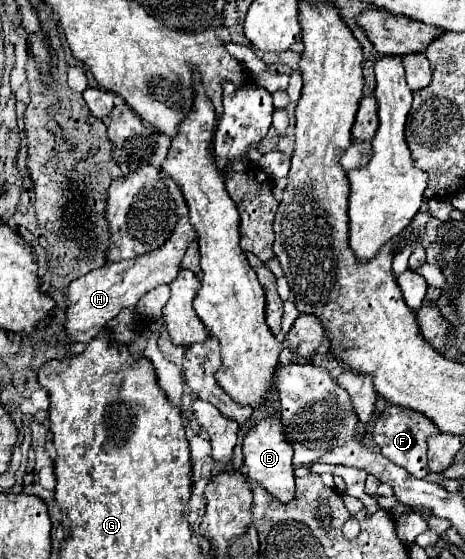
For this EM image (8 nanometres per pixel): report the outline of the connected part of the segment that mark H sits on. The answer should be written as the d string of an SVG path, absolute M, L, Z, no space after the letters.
M165 178L165 184L177 204L177 220L179 220L173 234L167 238L167 242L149 254L135 256L133 260L105 264L69 284L69 288L67 288L69 308L67 308L65 332L67 332L67 336L73 338L73 342L91 342L105 328L105 324L109 320L113 320L123 308L135 308L135 304L139 302L139 298L143 294L147 294L149 290L153 290L161 284L169 284L171 280L175 280L175 276L179 272L179 264L183 260L183 254L185 254L187 246L195 240L195 228L189 224L187 204L185 204L185 198L181 196L181 190L177 188L177 184L173 184L171 178Z

